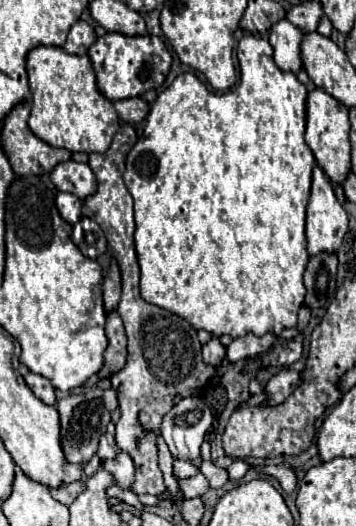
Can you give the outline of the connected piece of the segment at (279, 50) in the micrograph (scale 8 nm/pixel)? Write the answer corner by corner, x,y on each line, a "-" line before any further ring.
281,20
269,30
269,44
273,48
275,64
285,70
297,74
301,70
301,30
293,26
289,20

